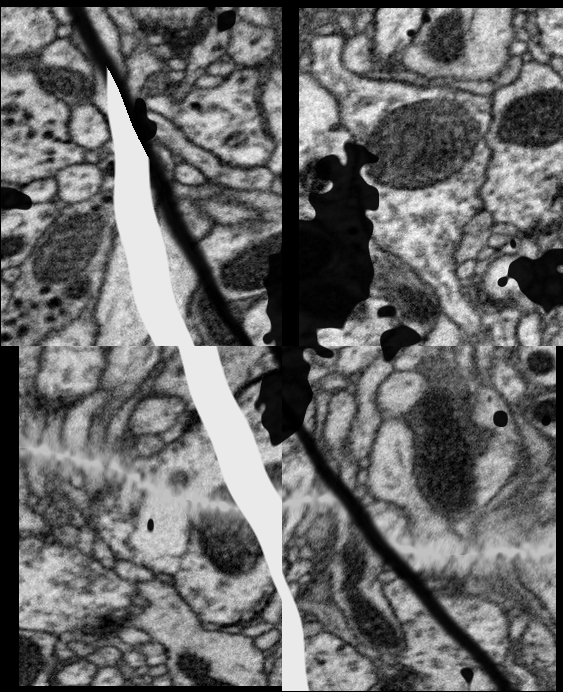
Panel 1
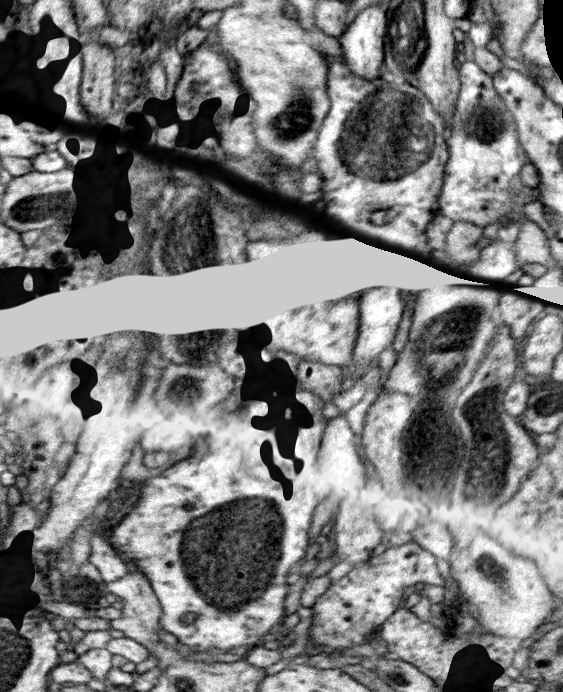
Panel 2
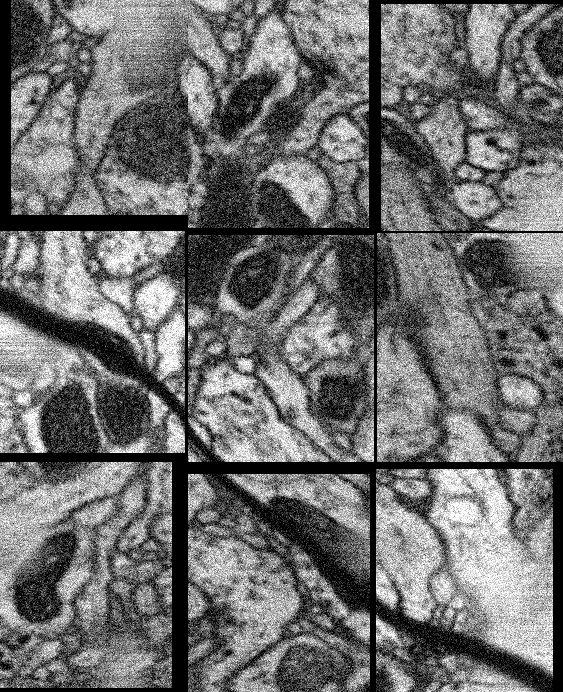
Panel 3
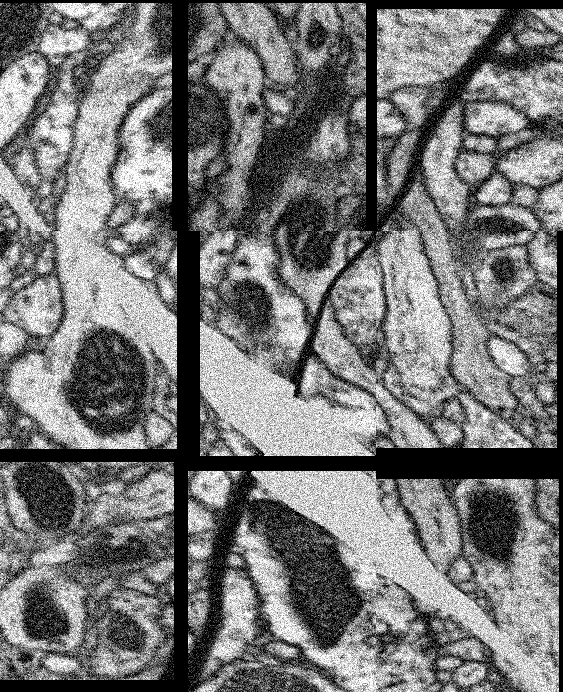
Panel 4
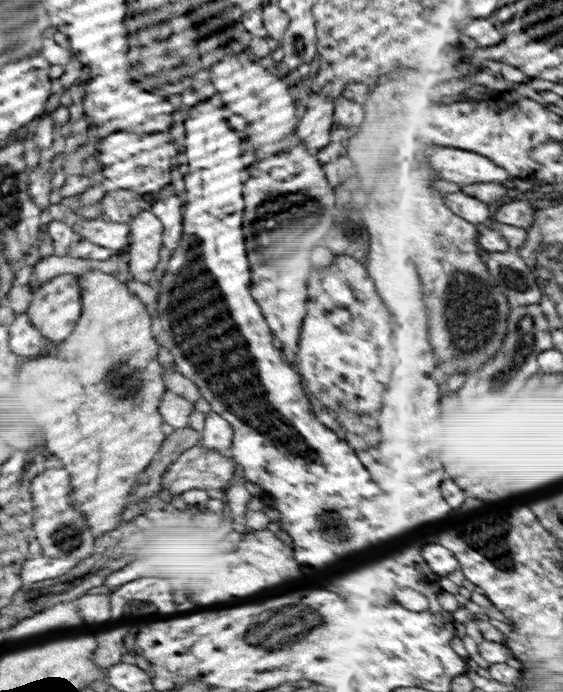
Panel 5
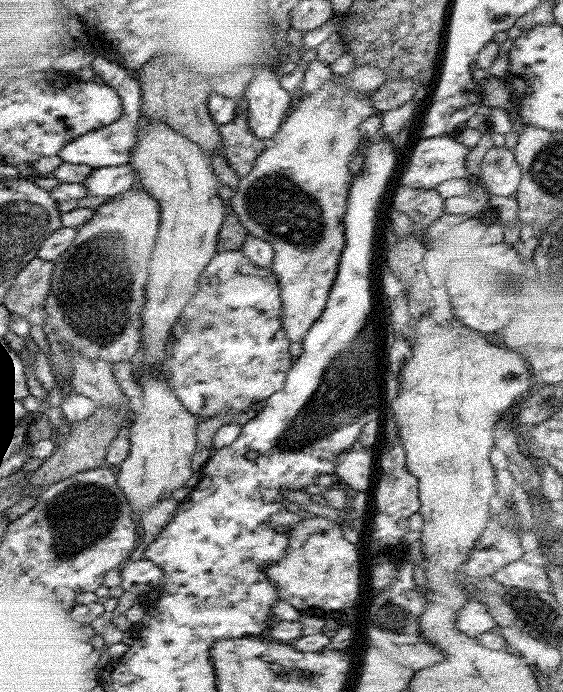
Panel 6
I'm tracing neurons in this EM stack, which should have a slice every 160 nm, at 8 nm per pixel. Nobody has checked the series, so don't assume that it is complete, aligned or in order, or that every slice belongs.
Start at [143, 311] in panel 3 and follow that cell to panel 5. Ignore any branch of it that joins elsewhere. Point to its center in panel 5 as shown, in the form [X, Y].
[166, 206]

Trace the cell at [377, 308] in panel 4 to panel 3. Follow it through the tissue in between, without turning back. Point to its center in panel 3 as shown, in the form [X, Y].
[312, 339]

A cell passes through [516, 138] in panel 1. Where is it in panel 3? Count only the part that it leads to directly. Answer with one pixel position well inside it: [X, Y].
[44, 147]

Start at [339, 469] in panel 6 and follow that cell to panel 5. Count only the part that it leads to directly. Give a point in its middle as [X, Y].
[197, 468]

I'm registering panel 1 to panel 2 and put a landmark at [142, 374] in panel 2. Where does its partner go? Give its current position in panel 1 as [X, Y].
[156, 350]

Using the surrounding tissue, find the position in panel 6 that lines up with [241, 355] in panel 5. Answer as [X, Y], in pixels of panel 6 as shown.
[342, 365]

